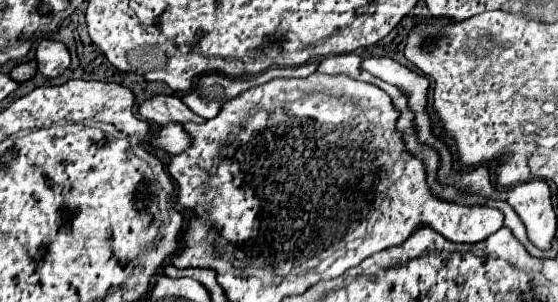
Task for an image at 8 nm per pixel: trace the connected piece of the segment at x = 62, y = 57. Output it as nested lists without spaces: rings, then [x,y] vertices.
[[[43,39],[37,47],[37,63],[45,77],[59,77],[69,69],[71,55],[63,43]]]

